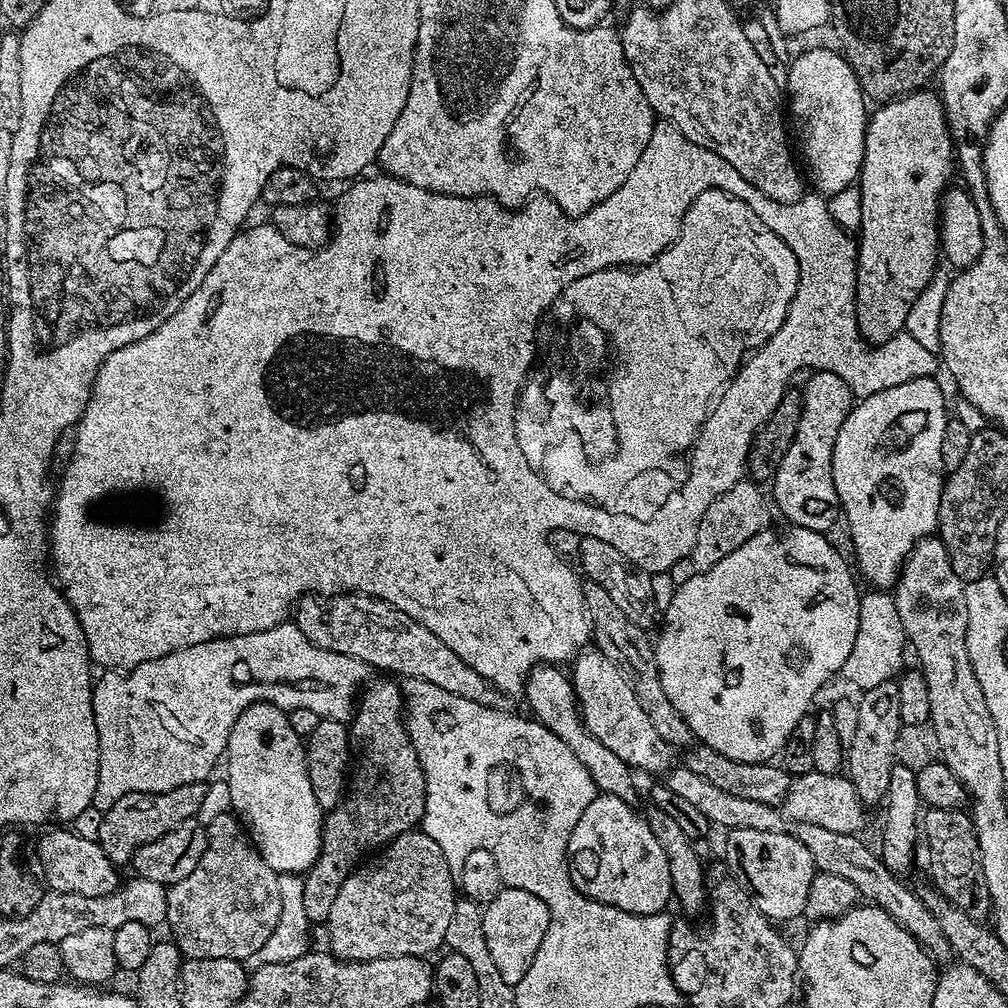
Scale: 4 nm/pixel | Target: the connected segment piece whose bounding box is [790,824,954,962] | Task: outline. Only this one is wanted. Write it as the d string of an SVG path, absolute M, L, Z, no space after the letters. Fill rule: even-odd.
M792 824L790 832L796 836L810 854L813 855L813 862L821 872L829 872L846 878L857 887L859 895L863 897L869 905L881 908L894 922L898 922L908 931L911 936L927 948L929 953L937 961L953 957L953 950L946 934L942 932L942 926L938 926L938 920L930 910L921 902L919 895L915 891L911 892L895 873L890 871L877 853L868 849L868 844L856 834L838 834L834 830L825 830L822 826L810 826L809 824Z

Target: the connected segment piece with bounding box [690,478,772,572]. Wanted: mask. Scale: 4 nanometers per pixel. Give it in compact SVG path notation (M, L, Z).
M745 478L733 484L730 490L726 490L726 494L722 494L713 502L708 515L700 523L700 533L692 548L690 564L693 564L696 572L710 570L715 564L722 562L722 558L734 554L734 550L741 548L747 540L759 535L771 525L768 524L772 520L771 514L768 513L770 500L765 493L765 497L760 493L760 488L759 483Z

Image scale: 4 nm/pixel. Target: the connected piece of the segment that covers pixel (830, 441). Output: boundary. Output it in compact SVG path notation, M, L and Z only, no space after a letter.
M816 370L809 376L812 377L802 387L804 405L796 437L790 450L786 450L786 458L782 458L782 466L778 466L776 479L771 481L770 496L789 525L828 534L842 516L832 473L834 442L838 442L838 430L842 430L842 422L852 412L854 397L838 374Z

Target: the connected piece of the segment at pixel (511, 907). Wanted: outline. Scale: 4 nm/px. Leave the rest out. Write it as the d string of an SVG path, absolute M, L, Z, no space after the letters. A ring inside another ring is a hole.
M504 886L489 904L483 905L482 911L486 950L490 950L490 958L494 958L498 974L502 974L502 982L515 986L526 974L534 954L538 952L538 946L542 944L550 922L548 907L542 902L542 898L526 890Z

